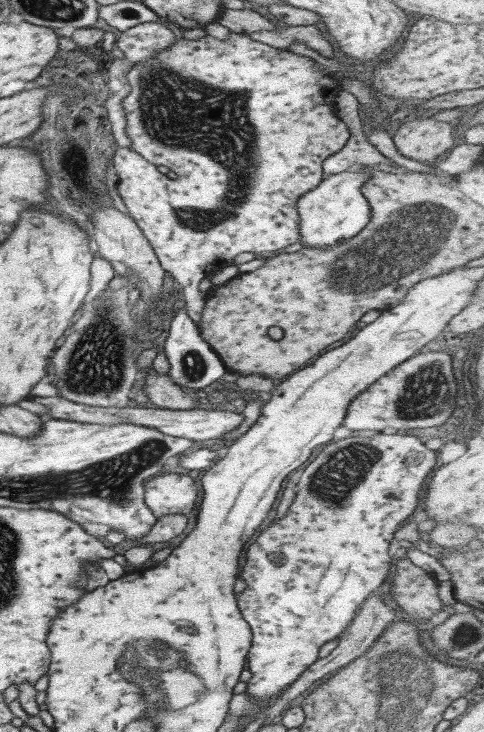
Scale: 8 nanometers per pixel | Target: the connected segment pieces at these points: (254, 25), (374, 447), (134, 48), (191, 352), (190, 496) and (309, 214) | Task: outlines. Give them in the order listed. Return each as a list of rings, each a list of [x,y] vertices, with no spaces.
[[[223,8],[218,24],[233,33],[248,35],[259,30],[273,30],[274,25],[261,14],[247,9],[232,10]]]
[[[390,431],[387,433],[351,434],[350,437],[343,438],[343,440],[331,440],[313,461],[303,468],[297,484],[297,494],[291,500],[287,513],[283,517],[276,518],[249,545],[246,551],[245,564],[238,572],[238,577],[245,582],[246,589],[236,595],[236,605],[243,620],[249,625],[252,634],[250,648],[246,654],[247,668],[252,675],[249,681],[246,682],[247,686],[243,693],[249,694],[258,709],[269,706],[272,700],[276,699],[278,694],[288,687],[289,683],[297,680],[301,672],[304,672],[308,666],[311,666],[318,659],[317,653],[323,644],[329,642],[329,640],[337,640],[341,632],[350,624],[357,606],[360,606],[365,598],[369,596],[369,593],[383,583],[387,572],[389,572],[389,541],[399,528],[401,520],[405,520],[409,515],[413,516],[413,511],[418,502],[417,496],[423,490],[423,482],[435,466],[435,456],[438,456],[438,454],[425,448],[419,438],[399,436],[399,434]]]
[[[159,22],[137,24],[119,31],[113,44],[117,54],[123,54],[131,63],[152,57],[158,50],[171,46],[175,35]]]
[[[184,307],[171,317],[169,331],[163,342],[163,352],[169,365],[167,377],[189,392],[209,386],[218,378],[221,379],[227,371],[217,353],[199,336],[196,324],[187,316]]]
[[[163,473],[144,484],[143,504],[156,518],[170,514],[187,517],[195,508],[195,500],[197,488],[188,475]]]
[[[343,171],[327,175],[315,188],[302,194],[296,202],[300,218],[300,240],[305,247],[326,249],[354,237],[370,219],[370,206],[360,188],[370,179],[369,171]]]

